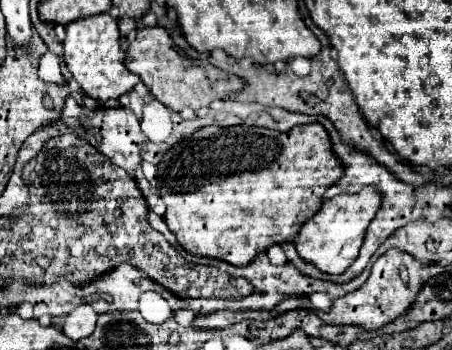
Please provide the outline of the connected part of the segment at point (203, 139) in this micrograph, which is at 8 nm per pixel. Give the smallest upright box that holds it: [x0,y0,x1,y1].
[156,123,344,267]

